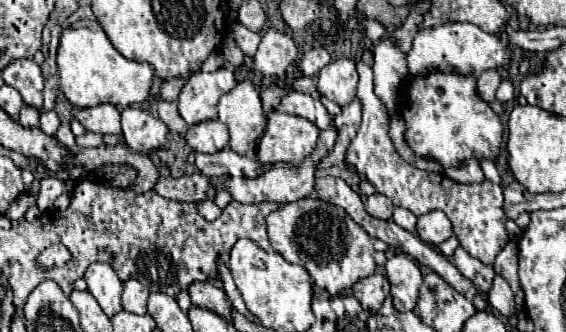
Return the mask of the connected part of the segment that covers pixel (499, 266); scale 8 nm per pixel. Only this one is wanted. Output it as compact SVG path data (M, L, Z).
M510 241L496 257L494 261L494 269L498 275L502 275L512 291L516 293L516 303L518 303L518 309L522 309L524 305L524 293L522 293L522 287L520 287L520 281L518 281L518 247L516 247L516 241Z

